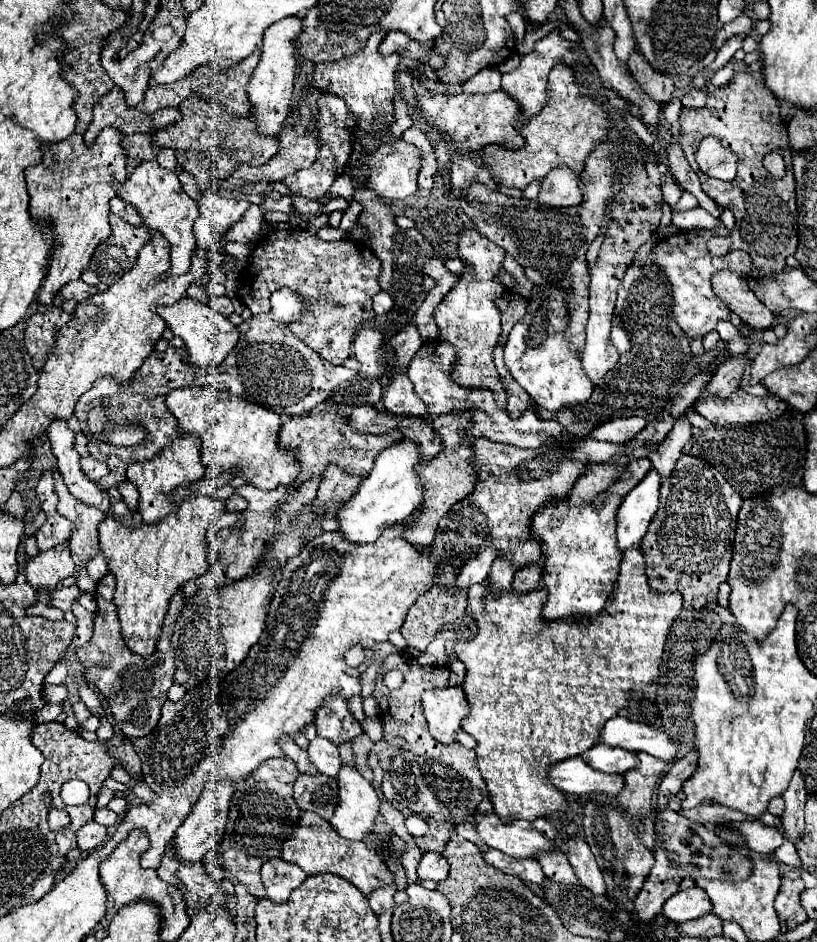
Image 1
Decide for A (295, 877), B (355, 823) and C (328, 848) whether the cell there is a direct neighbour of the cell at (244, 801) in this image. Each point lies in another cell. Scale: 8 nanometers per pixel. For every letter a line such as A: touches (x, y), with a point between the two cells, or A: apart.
A: touches (260, 875)
B: apart
C: touches (293, 835)

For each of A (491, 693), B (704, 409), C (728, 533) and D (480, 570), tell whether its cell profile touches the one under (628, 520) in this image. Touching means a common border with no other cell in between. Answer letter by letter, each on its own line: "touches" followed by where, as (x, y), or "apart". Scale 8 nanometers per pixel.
A: touches (630, 549)
B: apart
C: touches (655, 514)
D: apart

